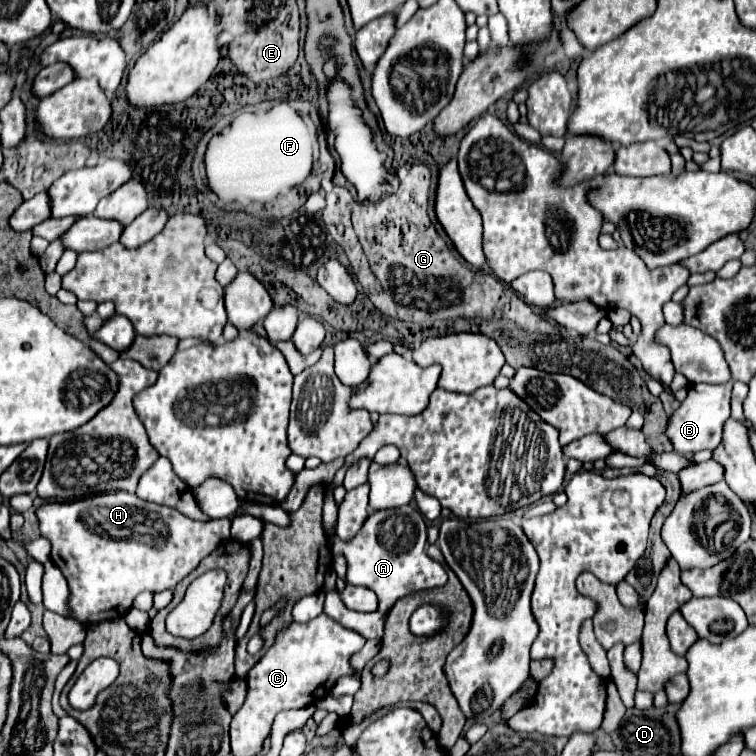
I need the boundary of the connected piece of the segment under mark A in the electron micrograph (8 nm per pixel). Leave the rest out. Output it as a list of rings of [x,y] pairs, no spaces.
[[[414,505],[382,509],[368,515],[366,523],[350,541],[330,539],[332,555],[344,555],[348,563],[348,583],[370,587],[378,595],[378,611],[386,615],[394,601],[412,591],[442,587],[448,581],[444,567],[426,555],[426,523]]]

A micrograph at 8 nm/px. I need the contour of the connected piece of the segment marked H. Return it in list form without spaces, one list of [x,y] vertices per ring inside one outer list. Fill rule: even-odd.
[[[126,491],[108,495],[92,495],[70,503],[48,503],[38,509],[40,531],[52,543],[52,561],[64,573],[70,587],[72,619],[86,623],[98,623],[104,619],[118,619],[128,613],[132,601],[142,591],[164,591],[176,587],[198,563],[208,557],[220,541],[230,537],[228,519],[212,519],[208,523],[194,521],[172,507],[148,503]]]

